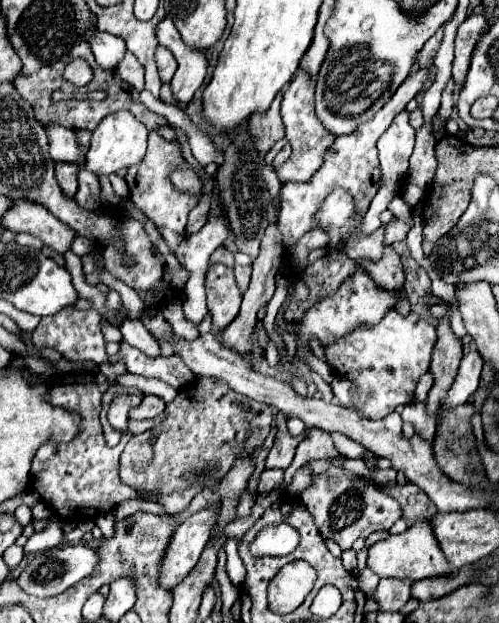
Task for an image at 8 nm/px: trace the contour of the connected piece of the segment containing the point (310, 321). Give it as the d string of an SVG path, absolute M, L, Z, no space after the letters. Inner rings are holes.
M358 263L356 275L348 277L332 297L316 303L304 315L304 319L298 323L300 325L298 345L304 341L308 343L310 337L316 337L320 341L320 345L328 345L328 343L340 339L342 335L354 331L360 325L376 325L384 317L384 313L396 305L396 301L398 301L398 293L396 291L382 291L378 285L374 285L372 277Z

